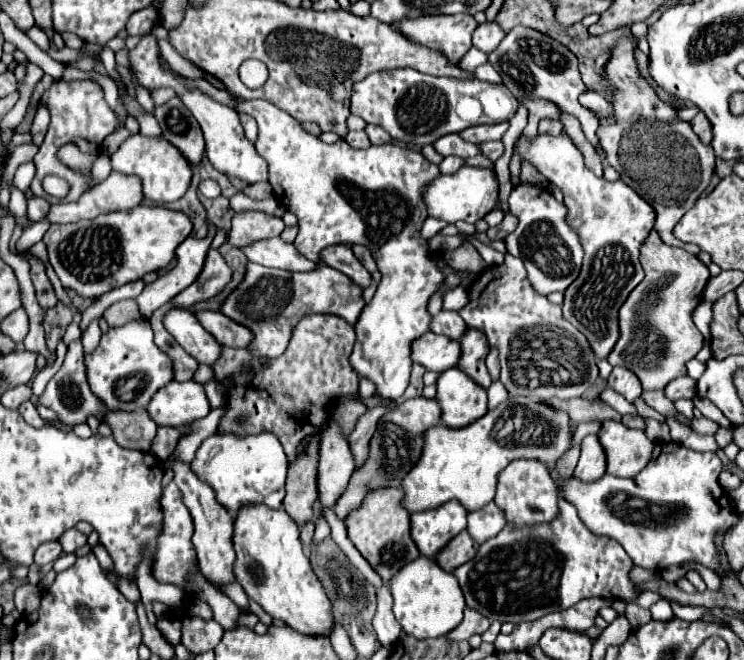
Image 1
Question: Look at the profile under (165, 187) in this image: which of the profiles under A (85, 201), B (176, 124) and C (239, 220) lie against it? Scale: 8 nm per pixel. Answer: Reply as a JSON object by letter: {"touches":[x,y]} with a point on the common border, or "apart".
{"A":{"touches":[137,177]},"B":{"touches":[178,150]},"C":"apart"}

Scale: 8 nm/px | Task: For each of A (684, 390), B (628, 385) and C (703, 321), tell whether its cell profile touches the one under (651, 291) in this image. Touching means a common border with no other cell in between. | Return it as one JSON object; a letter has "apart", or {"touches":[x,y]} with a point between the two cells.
{"A":{"touches":[672,380]},"B":{"touches":[632,372]},"C":{"touches":[695,324]}}

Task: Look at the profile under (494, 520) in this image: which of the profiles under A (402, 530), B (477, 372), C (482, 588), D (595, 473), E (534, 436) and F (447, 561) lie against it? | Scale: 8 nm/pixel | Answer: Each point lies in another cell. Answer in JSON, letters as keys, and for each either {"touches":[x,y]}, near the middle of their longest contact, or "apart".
{"A":"apart","B":"apart","C":{"touches":[494,535]},"D":"apart","E":{"touches":[481,506]},"F":{"touches":[472,537]}}

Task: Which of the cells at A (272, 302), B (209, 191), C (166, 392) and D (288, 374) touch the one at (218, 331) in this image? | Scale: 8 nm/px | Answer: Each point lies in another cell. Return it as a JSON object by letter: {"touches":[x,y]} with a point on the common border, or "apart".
{"A":{"touches":[240,324]},"B":"apart","C":"apart","D":{"touches":[234,347]}}

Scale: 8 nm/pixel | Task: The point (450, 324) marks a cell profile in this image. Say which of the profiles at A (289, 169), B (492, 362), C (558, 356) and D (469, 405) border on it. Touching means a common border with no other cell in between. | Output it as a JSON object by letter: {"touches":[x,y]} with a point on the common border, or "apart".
{"A":{"touches":[429,324]},"B":"apart","C":{"touches":[462,319]},"D":"apart"}

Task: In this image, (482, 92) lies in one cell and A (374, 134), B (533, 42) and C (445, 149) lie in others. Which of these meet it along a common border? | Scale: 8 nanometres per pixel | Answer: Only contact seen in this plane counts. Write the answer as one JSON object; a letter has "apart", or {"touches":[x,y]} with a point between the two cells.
{"A":{"touches":[382,129]},"B":{"touches":[511,93]},"C":{"touches":[444,135]}}

